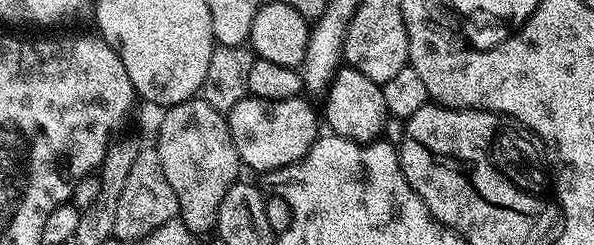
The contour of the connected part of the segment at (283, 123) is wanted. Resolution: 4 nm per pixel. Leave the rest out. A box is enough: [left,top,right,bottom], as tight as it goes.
[227,95,321,175]

